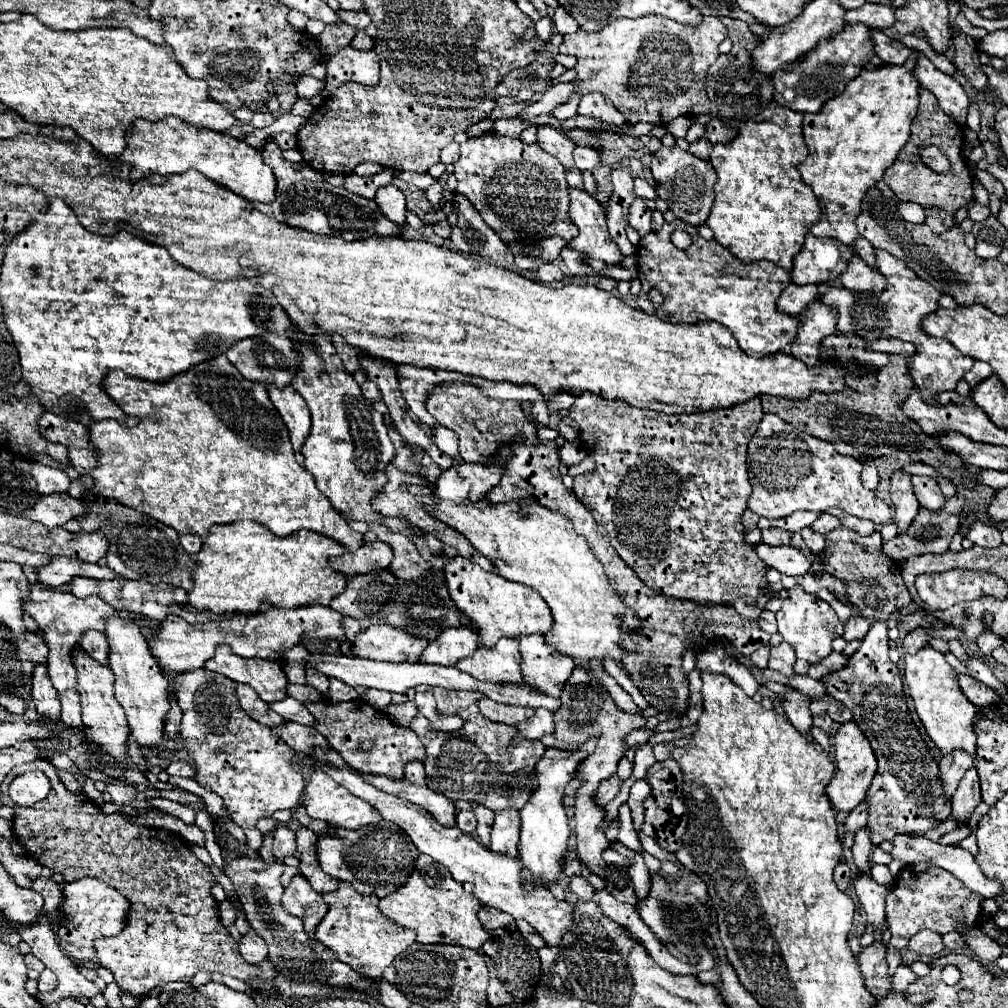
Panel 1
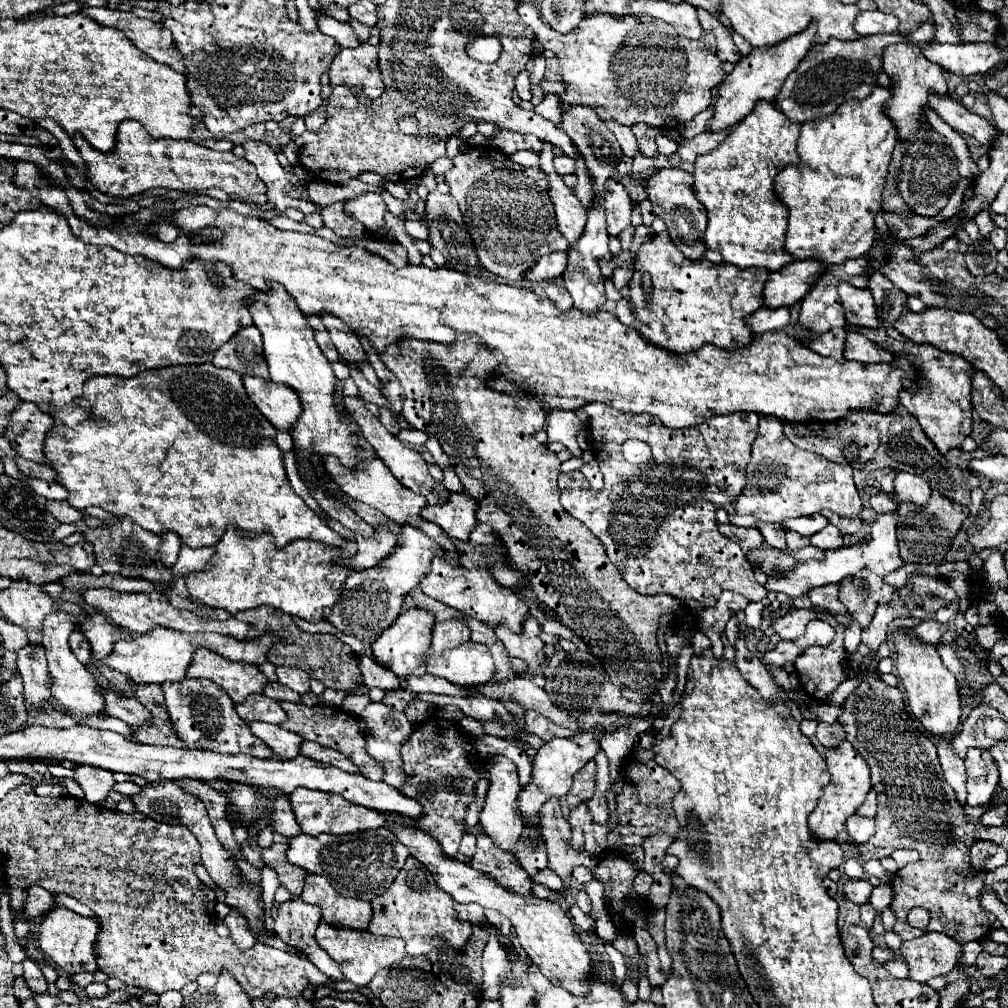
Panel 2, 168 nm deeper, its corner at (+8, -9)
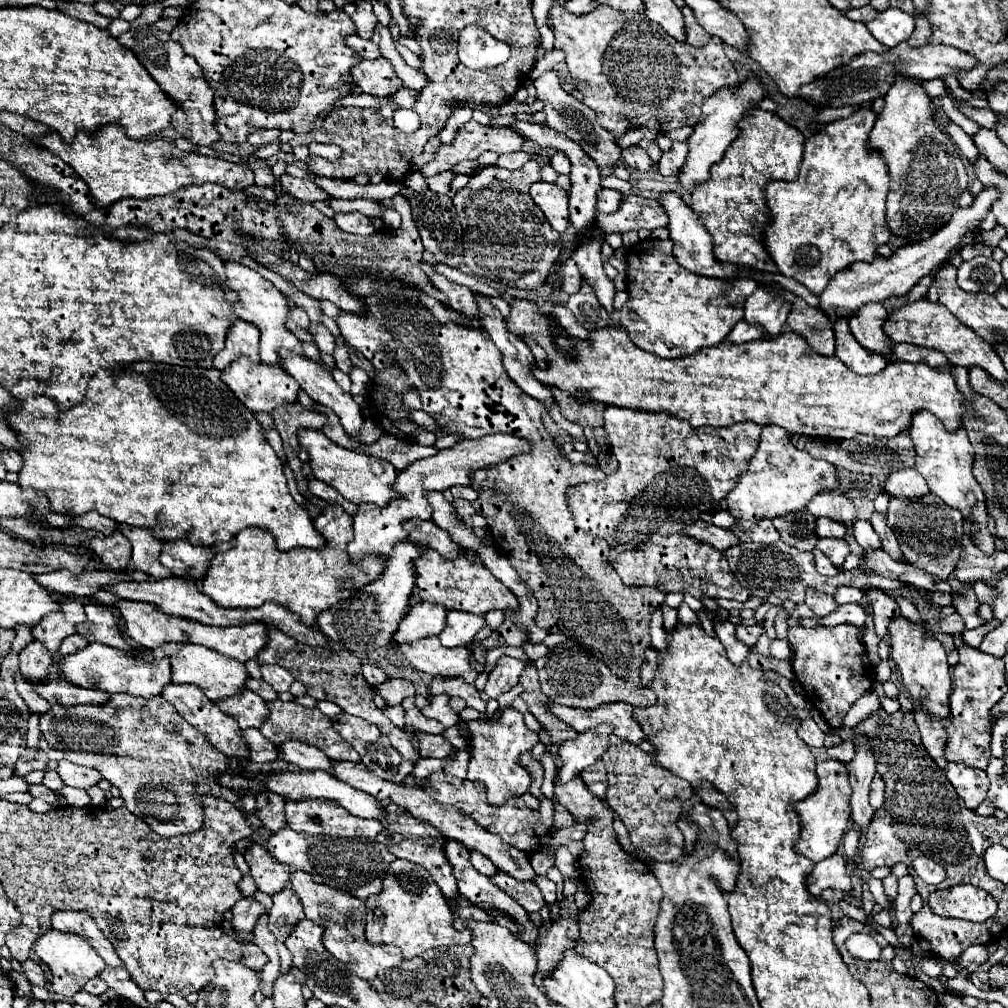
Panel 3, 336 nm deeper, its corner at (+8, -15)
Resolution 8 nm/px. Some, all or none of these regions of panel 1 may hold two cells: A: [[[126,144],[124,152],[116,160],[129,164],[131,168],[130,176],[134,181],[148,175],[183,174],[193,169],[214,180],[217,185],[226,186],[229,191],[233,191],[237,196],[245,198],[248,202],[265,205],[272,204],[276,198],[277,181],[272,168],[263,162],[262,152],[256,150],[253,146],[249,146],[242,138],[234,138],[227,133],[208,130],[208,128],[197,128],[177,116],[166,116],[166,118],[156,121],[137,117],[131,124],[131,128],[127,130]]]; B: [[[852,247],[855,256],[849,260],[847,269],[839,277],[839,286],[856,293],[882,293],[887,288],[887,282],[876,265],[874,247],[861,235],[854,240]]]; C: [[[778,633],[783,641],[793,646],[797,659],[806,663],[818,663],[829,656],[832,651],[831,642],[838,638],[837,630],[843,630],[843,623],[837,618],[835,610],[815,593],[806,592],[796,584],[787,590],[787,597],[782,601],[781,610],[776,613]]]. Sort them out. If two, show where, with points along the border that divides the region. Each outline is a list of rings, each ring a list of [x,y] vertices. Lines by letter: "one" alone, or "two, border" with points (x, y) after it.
A: one
B: two, border (855, 253), (870, 265), (876, 266)
C: one

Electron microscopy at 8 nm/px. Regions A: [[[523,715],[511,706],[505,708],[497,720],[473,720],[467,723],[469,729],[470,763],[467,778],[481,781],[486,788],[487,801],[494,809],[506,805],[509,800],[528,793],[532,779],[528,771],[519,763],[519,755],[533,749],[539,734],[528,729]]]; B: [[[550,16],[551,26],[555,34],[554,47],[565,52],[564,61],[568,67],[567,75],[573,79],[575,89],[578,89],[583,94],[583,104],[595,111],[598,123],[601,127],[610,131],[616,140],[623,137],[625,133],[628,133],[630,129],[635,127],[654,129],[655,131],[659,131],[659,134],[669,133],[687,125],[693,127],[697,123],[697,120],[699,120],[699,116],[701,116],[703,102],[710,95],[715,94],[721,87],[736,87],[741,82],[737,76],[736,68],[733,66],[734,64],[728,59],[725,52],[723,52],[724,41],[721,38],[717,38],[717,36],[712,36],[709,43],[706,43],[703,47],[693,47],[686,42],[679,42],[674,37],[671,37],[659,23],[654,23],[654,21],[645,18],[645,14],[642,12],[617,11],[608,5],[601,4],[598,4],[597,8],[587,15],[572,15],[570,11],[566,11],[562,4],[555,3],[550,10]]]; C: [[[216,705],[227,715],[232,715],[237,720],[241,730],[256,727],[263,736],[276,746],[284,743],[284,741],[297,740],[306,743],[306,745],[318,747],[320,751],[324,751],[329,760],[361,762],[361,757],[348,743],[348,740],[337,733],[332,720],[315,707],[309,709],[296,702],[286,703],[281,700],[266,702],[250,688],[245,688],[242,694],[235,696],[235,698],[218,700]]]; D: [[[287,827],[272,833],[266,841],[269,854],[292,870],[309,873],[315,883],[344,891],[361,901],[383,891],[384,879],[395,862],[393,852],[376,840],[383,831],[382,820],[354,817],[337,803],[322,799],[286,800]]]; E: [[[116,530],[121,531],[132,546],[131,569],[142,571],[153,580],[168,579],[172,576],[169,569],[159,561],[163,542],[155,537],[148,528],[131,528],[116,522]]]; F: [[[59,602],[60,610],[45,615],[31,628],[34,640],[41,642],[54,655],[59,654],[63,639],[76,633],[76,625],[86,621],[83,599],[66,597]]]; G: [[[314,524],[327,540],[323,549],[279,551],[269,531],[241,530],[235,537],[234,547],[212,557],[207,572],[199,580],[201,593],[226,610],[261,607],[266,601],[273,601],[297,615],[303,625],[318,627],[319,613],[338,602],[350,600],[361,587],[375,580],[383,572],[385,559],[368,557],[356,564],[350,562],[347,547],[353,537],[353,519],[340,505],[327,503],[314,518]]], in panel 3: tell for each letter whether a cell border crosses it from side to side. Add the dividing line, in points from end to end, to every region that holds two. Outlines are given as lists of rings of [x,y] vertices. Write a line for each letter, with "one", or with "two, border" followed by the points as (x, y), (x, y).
A: one
B: one
C: two, border (267, 702), (268, 717), (259, 729)
D: two, border (287, 826), (307, 834), (324, 834), (332, 837), (361, 836), (375, 838)
E: one
F: one
G: one

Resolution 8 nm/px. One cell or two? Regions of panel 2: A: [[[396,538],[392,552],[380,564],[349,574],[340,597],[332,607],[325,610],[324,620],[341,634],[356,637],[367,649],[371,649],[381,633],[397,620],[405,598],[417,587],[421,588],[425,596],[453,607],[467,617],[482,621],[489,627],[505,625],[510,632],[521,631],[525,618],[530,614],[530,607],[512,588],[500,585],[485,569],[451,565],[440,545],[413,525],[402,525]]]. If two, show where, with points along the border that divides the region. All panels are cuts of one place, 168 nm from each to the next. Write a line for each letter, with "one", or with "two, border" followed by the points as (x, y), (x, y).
A: two, border (443, 555), (436, 554), (431, 559), (429, 569), (420, 579), (418, 586)

